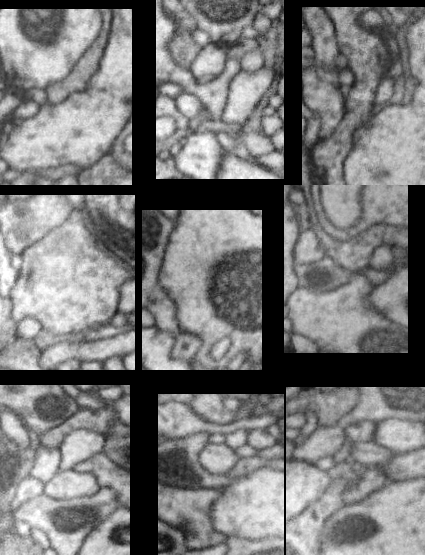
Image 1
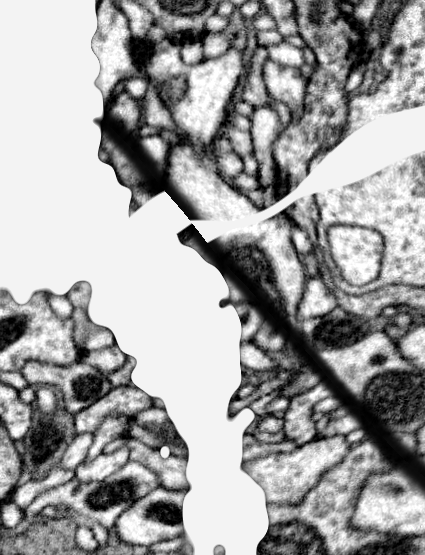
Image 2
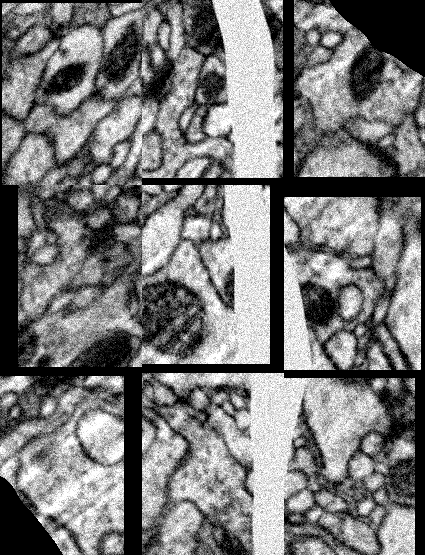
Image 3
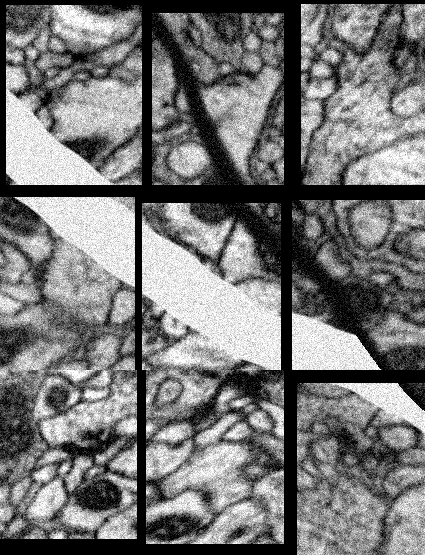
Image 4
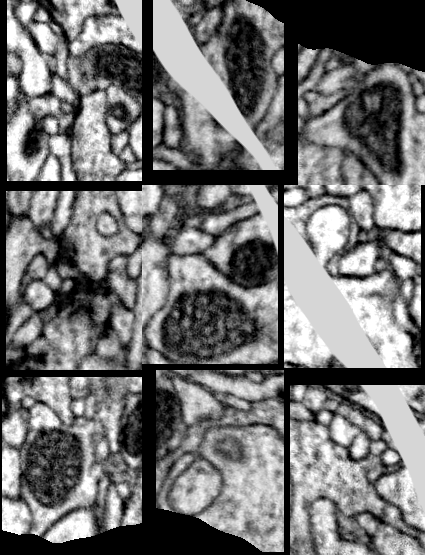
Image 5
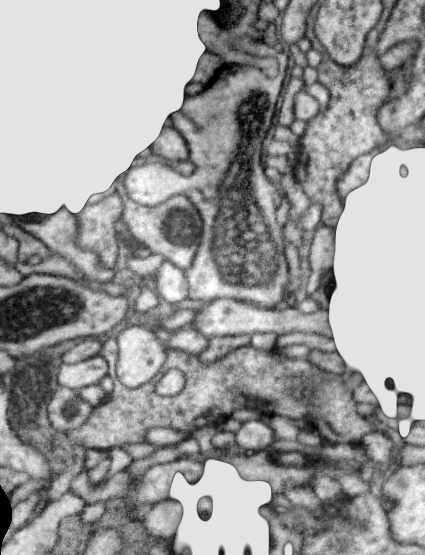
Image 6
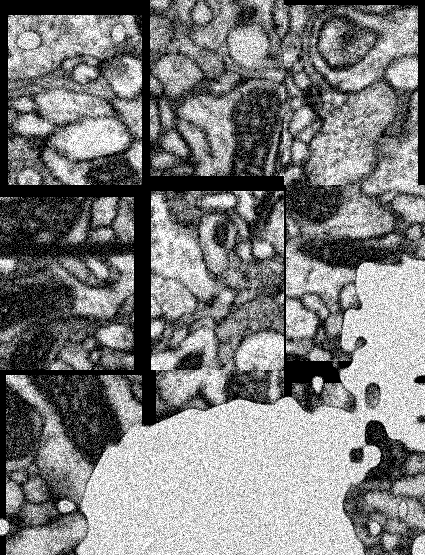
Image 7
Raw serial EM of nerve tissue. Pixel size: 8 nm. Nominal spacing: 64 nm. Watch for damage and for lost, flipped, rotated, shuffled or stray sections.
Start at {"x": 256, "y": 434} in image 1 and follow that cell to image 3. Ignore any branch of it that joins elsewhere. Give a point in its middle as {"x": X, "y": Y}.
{"x": 81, "y": 200}

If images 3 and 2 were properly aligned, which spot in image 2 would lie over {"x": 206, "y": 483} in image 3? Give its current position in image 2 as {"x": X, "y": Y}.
{"x": 326, "y": 123}

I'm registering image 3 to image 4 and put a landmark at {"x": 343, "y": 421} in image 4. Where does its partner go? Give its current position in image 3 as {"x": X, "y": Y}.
{"x": 36, "y": 266}

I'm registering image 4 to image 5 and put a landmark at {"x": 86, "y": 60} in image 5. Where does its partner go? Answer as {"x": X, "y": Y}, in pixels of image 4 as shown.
{"x": 18, "y": 457}

